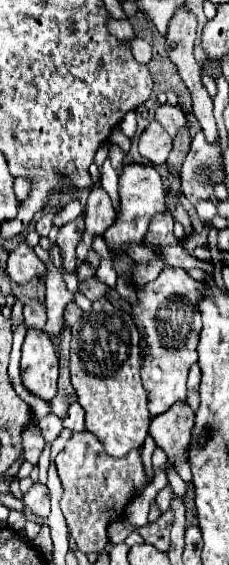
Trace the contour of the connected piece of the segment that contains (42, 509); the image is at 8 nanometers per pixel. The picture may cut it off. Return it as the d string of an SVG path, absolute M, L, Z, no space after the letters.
M33 484L29 492L23 496L23 504L33 510L37 516L49 516L49 490L45 484Z

